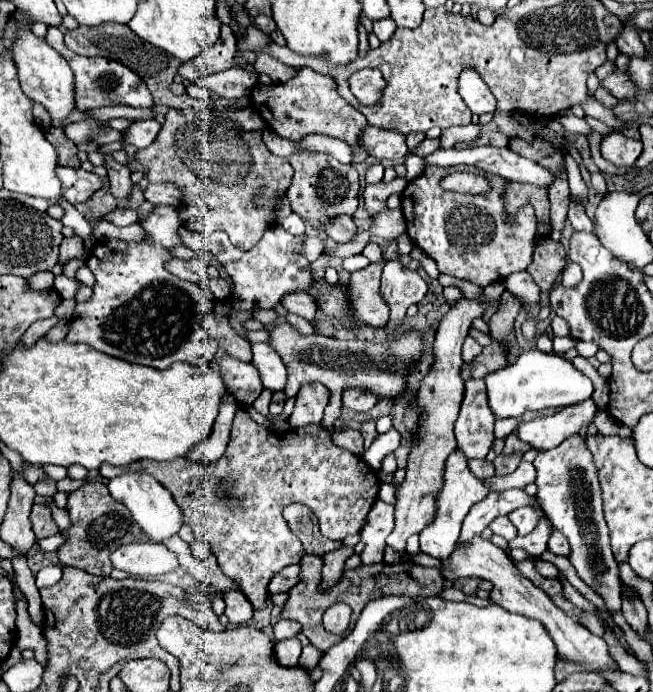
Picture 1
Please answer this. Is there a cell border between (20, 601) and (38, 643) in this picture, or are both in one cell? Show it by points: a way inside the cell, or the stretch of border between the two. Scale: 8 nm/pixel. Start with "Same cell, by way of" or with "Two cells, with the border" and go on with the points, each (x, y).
Same cell, by way of (30, 628)

